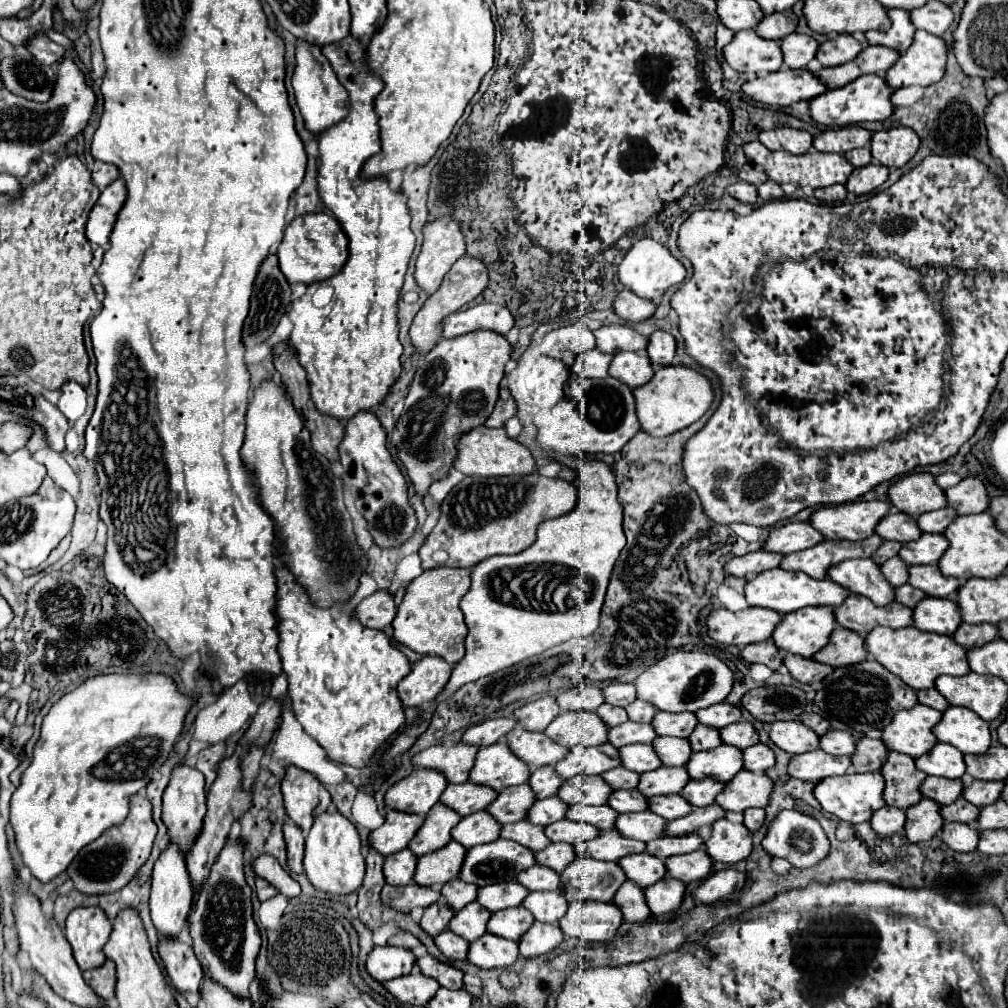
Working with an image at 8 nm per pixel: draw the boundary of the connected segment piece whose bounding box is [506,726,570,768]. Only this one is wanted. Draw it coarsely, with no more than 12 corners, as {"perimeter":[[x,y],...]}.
{"perimeter":[[508,732],[510,750],[532,768],[554,766],[570,750],[544,732]]}

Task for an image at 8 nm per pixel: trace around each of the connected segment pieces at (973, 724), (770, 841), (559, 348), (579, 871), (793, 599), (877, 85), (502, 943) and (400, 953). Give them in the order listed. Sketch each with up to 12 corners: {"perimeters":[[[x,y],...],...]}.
{"perimeters":[[[950,706],[934,726],[962,754],[990,748],[990,726],[976,712]],[[782,810],[762,846],[810,868],[830,842],[818,820]],[[584,322],[548,332],[540,352],[572,360],[596,338]],[[578,856],[560,890],[568,902],[612,902],[624,870]],[[782,568],[746,584],[748,606],[838,608],[848,590]],[[866,74],[810,100],[824,126],[882,122],[886,80]],[[484,934],[470,944],[468,962],[506,968],[520,956],[518,942]],[[374,946],[368,972],[380,982],[410,974],[416,956],[396,946]]]}

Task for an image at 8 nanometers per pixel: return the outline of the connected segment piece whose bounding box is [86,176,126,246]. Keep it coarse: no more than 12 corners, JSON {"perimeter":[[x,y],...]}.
{"perimeter":[[124,178],[102,190],[86,224],[86,238],[108,244],[126,200]]}

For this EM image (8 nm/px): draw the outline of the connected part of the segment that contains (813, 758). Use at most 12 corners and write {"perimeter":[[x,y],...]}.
{"perimeter":[[824,750],[804,752],[790,760],[788,774],[818,782],[850,770],[848,756]]}

